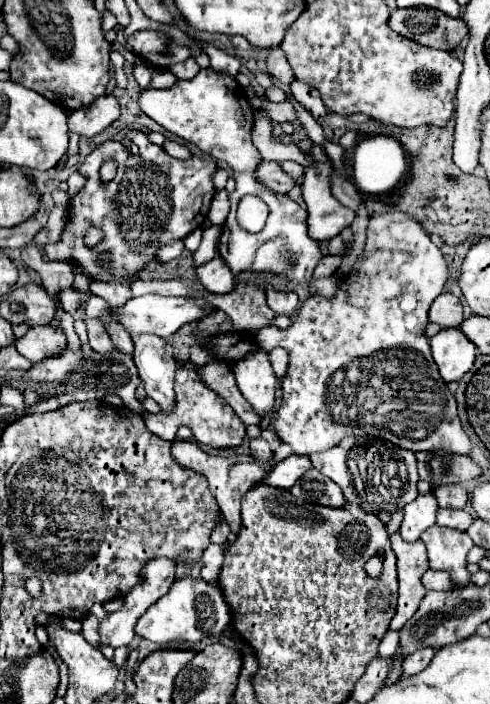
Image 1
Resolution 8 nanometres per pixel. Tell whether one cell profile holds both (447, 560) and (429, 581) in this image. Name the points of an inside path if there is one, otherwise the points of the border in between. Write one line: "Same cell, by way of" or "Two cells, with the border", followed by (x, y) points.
Two cells, with the border (430, 570), (448, 572), (448, 574), (451, 576), (453, 587)

